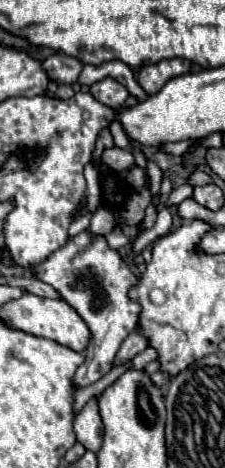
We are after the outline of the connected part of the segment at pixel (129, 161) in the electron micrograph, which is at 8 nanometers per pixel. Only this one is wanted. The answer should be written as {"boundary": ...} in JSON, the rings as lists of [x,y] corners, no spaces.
{"boundary":[[[110,148],[104,152],[102,160],[114,170],[114,172],[122,172],[122,168],[132,168],[134,166],[134,156],[126,150],[120,150],[120,148]]]}

